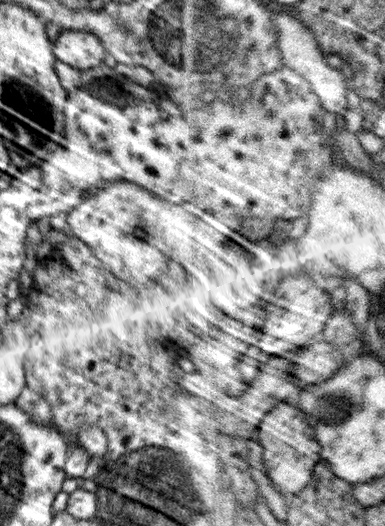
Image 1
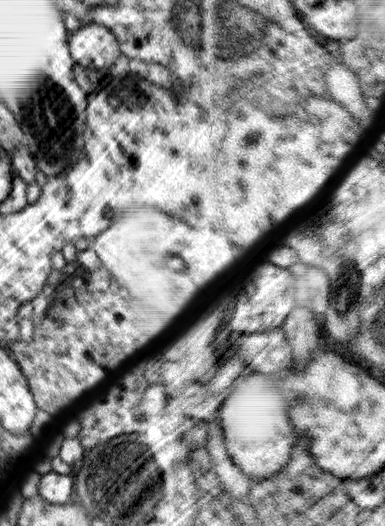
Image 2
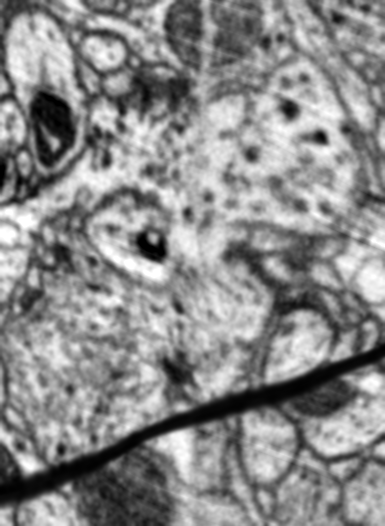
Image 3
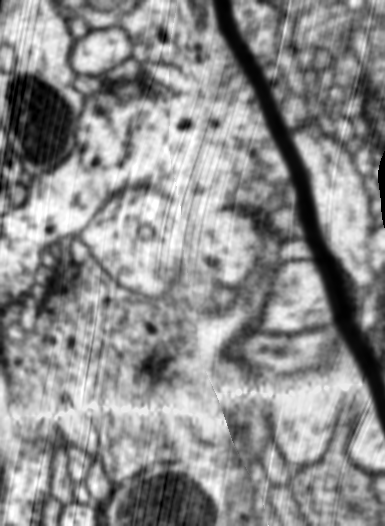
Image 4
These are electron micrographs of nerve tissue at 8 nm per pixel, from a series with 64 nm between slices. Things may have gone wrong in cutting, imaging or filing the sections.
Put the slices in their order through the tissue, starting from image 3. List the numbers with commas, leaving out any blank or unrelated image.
3, 1, 2, 4

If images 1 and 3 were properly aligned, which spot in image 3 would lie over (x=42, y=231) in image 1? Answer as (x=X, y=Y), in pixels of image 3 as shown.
(x=56, y=239)

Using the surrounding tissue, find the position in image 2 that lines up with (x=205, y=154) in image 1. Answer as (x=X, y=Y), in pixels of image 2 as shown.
(x=228, y=164)

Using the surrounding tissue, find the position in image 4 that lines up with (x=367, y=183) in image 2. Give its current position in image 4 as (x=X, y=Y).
(x=331, y=181)

